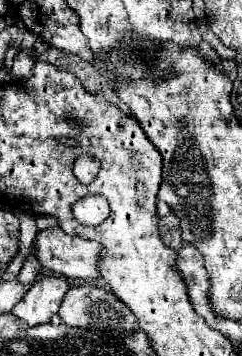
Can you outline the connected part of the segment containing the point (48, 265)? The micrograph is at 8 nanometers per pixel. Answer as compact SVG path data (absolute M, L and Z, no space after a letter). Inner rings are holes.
M59 227L39 231L35 237L35 257L49 271L67 279L95 279L99 277L97 259L101 245L63 233Z

